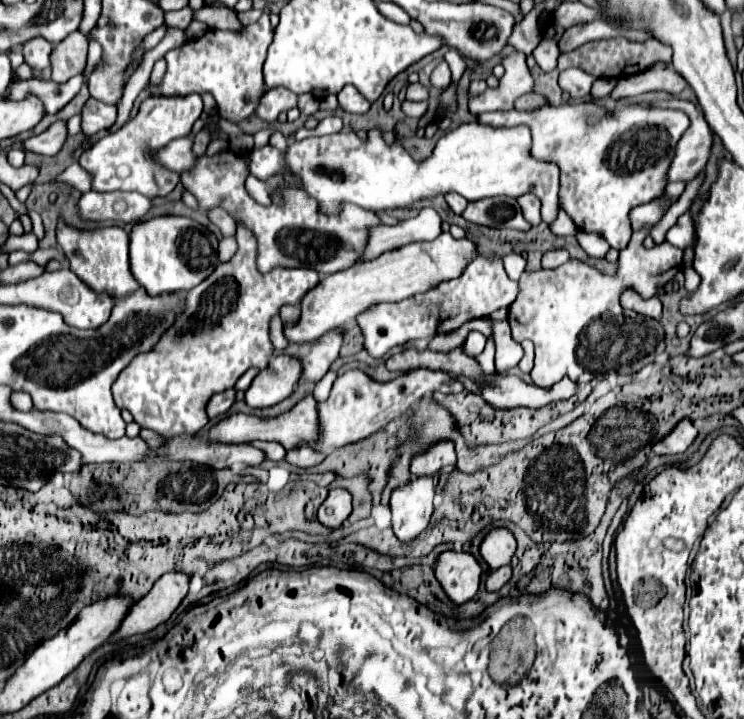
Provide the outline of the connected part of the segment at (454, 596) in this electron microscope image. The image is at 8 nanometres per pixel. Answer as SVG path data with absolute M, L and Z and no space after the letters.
M447 550L439 554L433 572L449 600L455 604L471 600L481 586L481 566L467 552Z

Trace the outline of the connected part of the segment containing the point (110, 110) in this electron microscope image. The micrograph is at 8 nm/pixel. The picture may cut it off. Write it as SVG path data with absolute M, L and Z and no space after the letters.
M89 98L81 110L81 134L89 140L91 136L109 130L117 120L117 108L107 106L99 100Z

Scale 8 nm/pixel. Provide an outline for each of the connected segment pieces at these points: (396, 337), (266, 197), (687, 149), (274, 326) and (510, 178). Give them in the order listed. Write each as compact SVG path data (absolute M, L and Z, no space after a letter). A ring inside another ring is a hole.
M477 256L459 278L447 280L437 284L437 288L415 294L401 302L387 302L387 304L375 304L369 306L365 312L357 316L357 324L361 326L361 332L365 336L365 348L369 354L379 360L389 350L403 346L411 338L425 338L435 334L447 334L457 330L461 324L487 316L499 308L507 308L517 298L517 282L511 282L503 260L499 256Z
M253 174L247 178L247 182L245 182L245 188L251 192L251 196L259 202L259 204L271 204L273 200L271 200L271 194L273 194L273 190L277 188L281 184L281 178L279 176L273 176L273 178L269 178L269 180L259 180L259 178L255 178Z
M671 98L671 100L659 102L653 106L687 112L691 126L677 144L677 154L669 168L669 182L693 180L705 168L711 156L711 146L713 146L713 132L709 124L705 122L703 112L699 110L697 104L689 100L679 100L679 98Z
M273 316L271 322L269 322L269 338L271 338L271 344L273 344L273 356L281 354L283 348L287 348L287 340L283 336L283 328L281 328L281 318L279 316Z
M479 122L461 124L449 130L437 142L433 154L425 162L415 162L401 144L387 146L381 132L375 128L367 140L359 140L355 132L313 136L301 142L291 142L287 156L273 148L263 146L251 152L255 160L255 176L267 178L269 174L283 174L283 164L303 180L303 190L313 196L323 212L339 212L341 202L351 202L367 210L405 208L413 202L449 190L459 192L467 200L479 200L489 196L517 198L525 192L533 192L541 198L543 222L551 224L557 216L559 202L559 168L557 164L535 160L531 156L531 130L529 126L489 126ZM273 156L273 170L269 162Z

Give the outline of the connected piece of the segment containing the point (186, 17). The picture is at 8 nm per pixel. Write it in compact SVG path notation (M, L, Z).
M187 5L181 10L165 13L164 17L168 26L185 30L193 20L193 9Z

